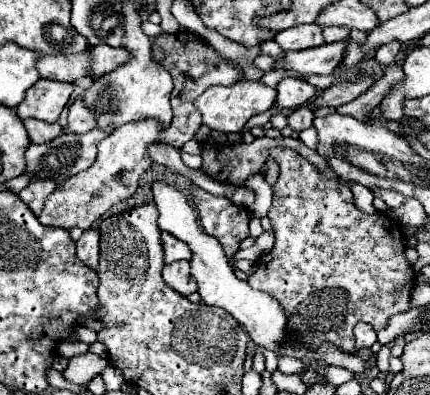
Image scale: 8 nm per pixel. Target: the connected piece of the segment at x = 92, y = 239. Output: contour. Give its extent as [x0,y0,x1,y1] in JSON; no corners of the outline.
[76,229,98,271]

